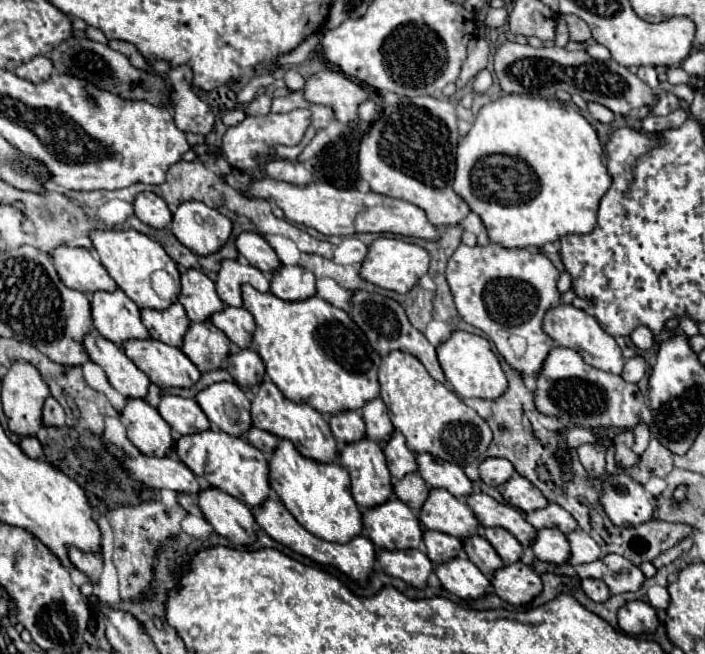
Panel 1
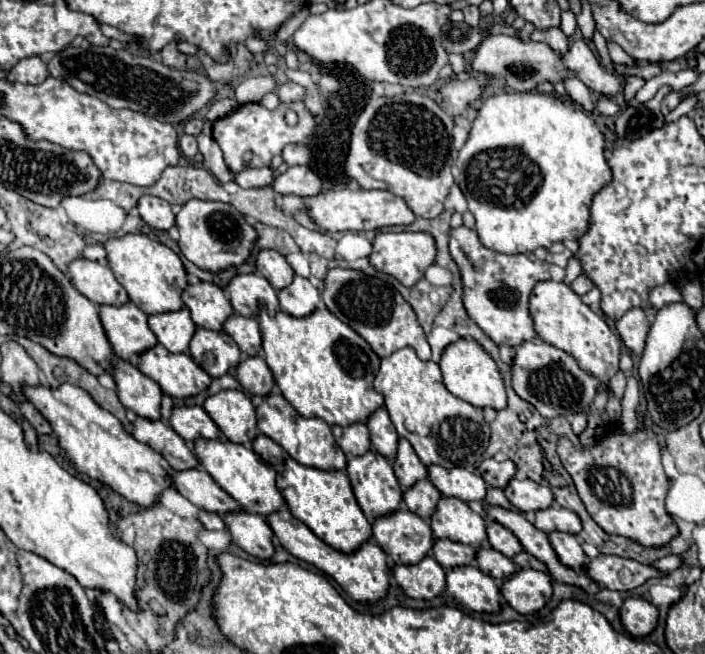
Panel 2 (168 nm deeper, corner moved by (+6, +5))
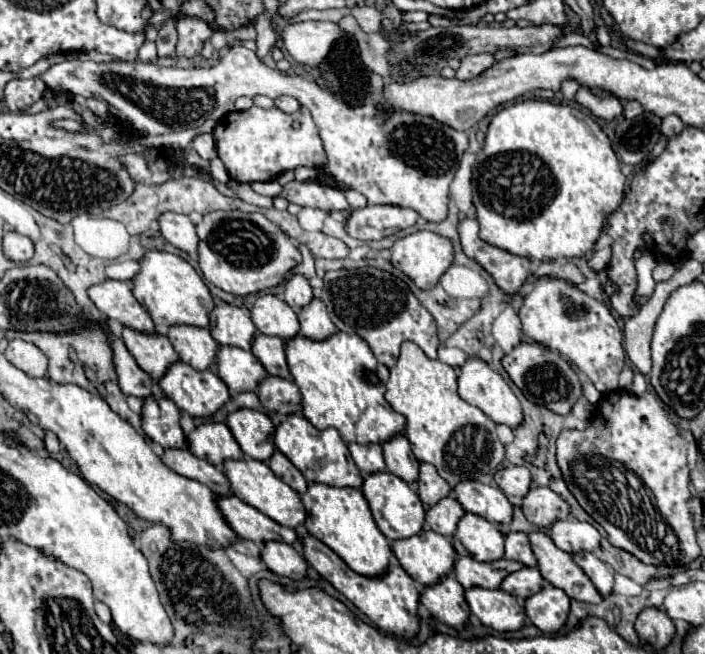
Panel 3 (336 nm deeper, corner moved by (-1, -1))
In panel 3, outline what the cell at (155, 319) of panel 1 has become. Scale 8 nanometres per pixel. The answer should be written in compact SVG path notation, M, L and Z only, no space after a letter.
M171 326L167 332L175 352L183 362L193 366L195 370L205 370L215 362L217 342L209 334L207 328L199 326Z

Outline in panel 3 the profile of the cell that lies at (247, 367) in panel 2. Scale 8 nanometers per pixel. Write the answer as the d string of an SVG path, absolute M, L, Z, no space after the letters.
M267 374L259 382L255 392L259 396L259 402L271 412L279 412L285 416L299 408L301 394L297 394L297 384L291 378Z

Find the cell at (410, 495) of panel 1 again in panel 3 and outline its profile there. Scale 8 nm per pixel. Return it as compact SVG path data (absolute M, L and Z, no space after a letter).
M447 496L425 508L425 524L437 534L453 536L453 530L457 530L457 518L461 518L461 514L465 514L463 506L453 496Z

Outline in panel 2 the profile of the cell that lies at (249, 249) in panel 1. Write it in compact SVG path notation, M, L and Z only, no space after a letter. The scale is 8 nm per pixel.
M262 250L258 254L256 260L258 272L276 288L282 290L286 288L286 284L290 284L290 280L294 278L294 270L290 268L290 264L286 262L286 258L274 250Z

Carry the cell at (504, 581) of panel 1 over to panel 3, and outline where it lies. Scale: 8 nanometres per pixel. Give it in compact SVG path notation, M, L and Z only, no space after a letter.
M545 584L525 600L525 614L541 632L557 632L567 620L569 596L561 588Z

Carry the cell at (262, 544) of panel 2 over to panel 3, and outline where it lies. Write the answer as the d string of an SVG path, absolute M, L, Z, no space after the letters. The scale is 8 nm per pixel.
M277 540L263 542L261 560L271 572L293 578L293 580L303 578L307 572L305 558L299 554L297 548L293 548L291 544L285 544L285 542L277 542Z

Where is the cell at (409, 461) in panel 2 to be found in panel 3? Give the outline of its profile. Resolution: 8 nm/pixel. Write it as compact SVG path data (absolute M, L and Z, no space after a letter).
M421 462L419 464L419 478L417 478L417 496L423 504L439 502L441 498L451 494L451 486L437 474L433 464Z

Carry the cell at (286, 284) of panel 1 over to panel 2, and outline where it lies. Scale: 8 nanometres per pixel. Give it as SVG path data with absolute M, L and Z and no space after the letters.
M294 276L294 282L278 292L282 312L290 312L290 316L310 316L316 308L320 308L320 292L312 286L310 280L302 276Z

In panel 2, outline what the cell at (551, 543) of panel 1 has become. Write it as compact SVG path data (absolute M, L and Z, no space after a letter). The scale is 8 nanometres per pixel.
M552 532L550 542L560 558L562 564L566 564L572 570L582 570L582 564L586 564L586 554L574 534L564 534L564 532Z

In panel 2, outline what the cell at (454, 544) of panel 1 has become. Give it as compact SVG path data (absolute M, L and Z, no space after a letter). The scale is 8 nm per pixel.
M436 540L432 554L436 558L436 562L446 570L446 568L454 568L454 564L474 564L474 556L476 556L476 548L466 546L466 544L458 544L452 540Z

